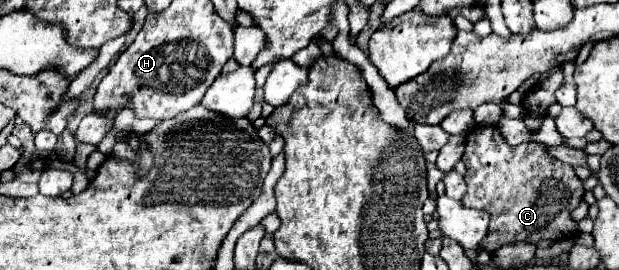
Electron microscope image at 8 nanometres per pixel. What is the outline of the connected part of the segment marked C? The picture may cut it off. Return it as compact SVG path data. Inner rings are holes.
M476 126L466 136L462 160L466 164L464 180L468 184L462 204L490 212L490 228L482 250L494 252L504 244L574 238L578 234L578 222L570 214L582 202L582 180L572 166L548 156L544 144L524 142L510 146L496 126Z

